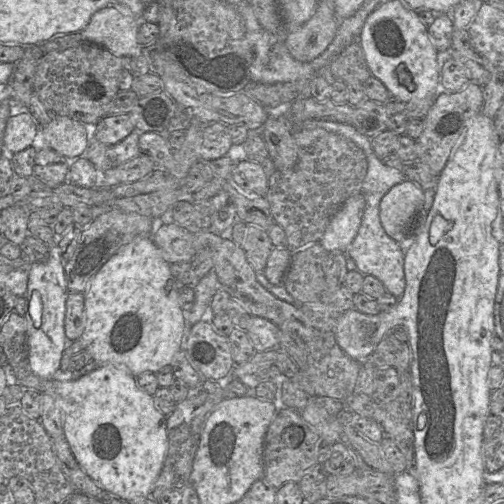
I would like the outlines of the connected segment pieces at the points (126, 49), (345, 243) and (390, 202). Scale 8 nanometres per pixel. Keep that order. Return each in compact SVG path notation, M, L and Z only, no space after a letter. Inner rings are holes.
M109 4L93 14L80 34L86 42L100 45L117 57L134 56L142 48L138 42L139 23L127 7Z
M362 193L349 197L334 213L319 241L327 252L345 252L361 225L365 208Z
M409 180L393 186L381 199L379 216L382 227L402 249L411 244L411 229L423 199L424 190Z

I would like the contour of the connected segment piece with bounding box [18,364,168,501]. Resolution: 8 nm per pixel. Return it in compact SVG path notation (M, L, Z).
M104 364L76 380L43 379L29 373L18 383L24 388L55 397L63 415L64 437L73 456L85 473L109 496L125 501L150 496L167 452L166 416L157 409L153 397L139 388L135 376L126 369Z

